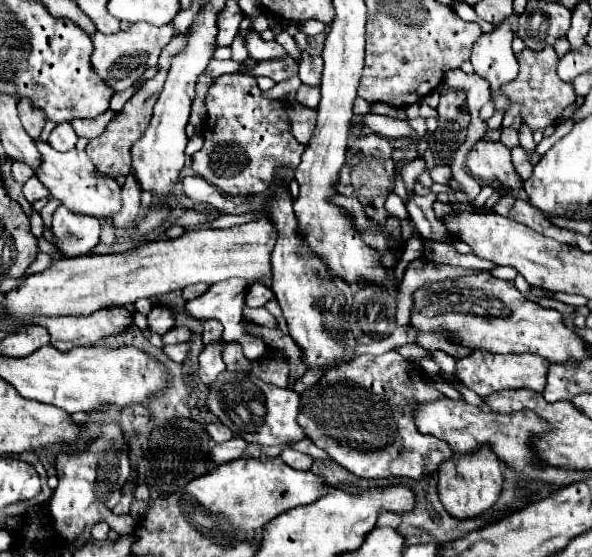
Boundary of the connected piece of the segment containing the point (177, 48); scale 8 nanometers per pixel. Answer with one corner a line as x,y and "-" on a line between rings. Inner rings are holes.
173,36
171,42
167,44
167,48
163,48
161,56
159,56
159,64
157,64
157,74
151,78
151,80
145,80
145,84
133,94
131,100
127,100
127,104
123,106
121,112
115,114
115,118
107,124
105,132
97,138
91,138
89,144
87,144
87,154
89,158
93,160
95,168
103,174
103,176
127,176
131,172
131,156
129,156
129,150
133,146
133,142
137,138
143,136
143,132
147,130
147,124
151,122
151,112
153,112
153,106
155,106
155,100
159,98
159,92
165,84
165,78
167,78
167,68
171,66
171,56
177,56
179,52
183,52
183,44
187,44
187,36

